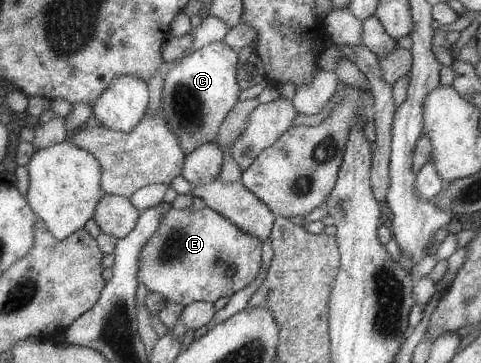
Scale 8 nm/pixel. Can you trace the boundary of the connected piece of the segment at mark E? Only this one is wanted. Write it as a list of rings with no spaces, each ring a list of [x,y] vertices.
[[[207,206],[200,210],[192,207],[180,210],[170,208],[160,218],[159,225],[140,250],[137,280],[143,283],[148,292],[161,295],[165,302],[178,303],[182,306],[197,301],[214,302],[218,297],[230,297],[256,277],[260,244],[258,238],[244,233],[227,218]]]

